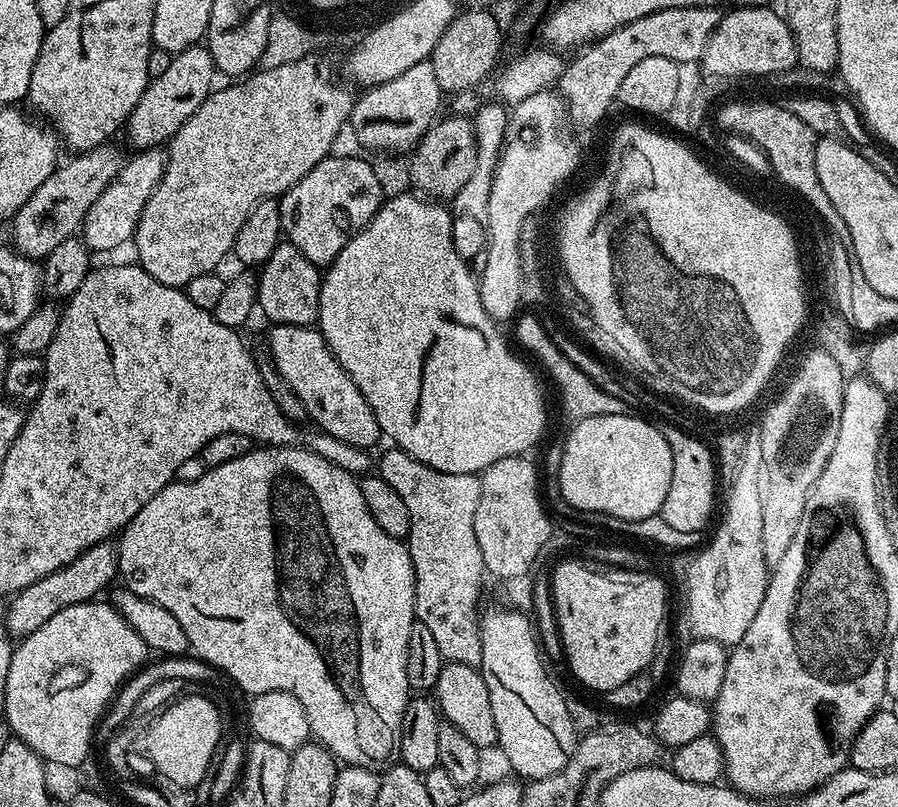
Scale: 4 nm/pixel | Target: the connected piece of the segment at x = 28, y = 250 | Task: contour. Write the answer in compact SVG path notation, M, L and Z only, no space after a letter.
M112 142L100 144L94 150L73 155L71 157L73 160L68 160L65 164L63 161L56 171L50 174L50 178L46 178L46 182L42 182L42 186L38 186L38 190L34 190L34 194L30 194L26 206L22 206L22 210L18 210L10 221L13 240L11 243L17 252L27 256L33 262L40 262L50 254L50 250L54 250L54 246L59 246L60 243L66 242L66 238L77 235L81 231L90 206L94 206L94 202L98 202L98 194L102 194L102 190L106 190L106 186L110 186L110 182L114 182L114 178L119 176L120 169L124 166L125 153L120 153L114 145L115 143Z

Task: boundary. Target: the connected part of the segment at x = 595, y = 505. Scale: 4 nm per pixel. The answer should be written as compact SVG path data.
M634 414L623 416L591 416L575 421L568 441L563 441L564 453L560 474L560 493L578 511L600 511L616 519L638 520L657 515L664 505L666 490L672 477L672 451L663 431Z

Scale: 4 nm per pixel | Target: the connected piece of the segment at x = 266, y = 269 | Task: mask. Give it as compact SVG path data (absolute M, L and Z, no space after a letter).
M282 242L259 269L256 286L259 311L264 311L273 325L293 324L303 328L315 325L320 319L321 279L321 269L298 246Z

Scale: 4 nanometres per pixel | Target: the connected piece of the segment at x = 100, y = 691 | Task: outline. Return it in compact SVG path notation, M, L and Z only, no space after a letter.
M89 602L58 610L46 626L38 626L38 630L23 637L12 649L6 694L2 697L4 716L12 727L11 735L30 746L30 750L37 752L45 762L80 768L89 759L92 736L94 740L102 717L115 701L112 699L116 691L119 688L121 691L125 681L145 663L144 655L149 655L150 649L144 645L144 639L128 625L123 614L111 603L100 603Z

